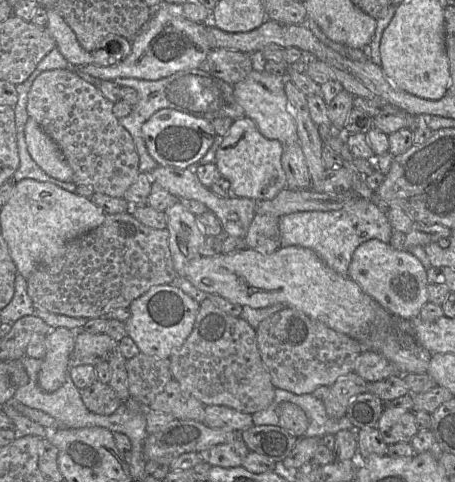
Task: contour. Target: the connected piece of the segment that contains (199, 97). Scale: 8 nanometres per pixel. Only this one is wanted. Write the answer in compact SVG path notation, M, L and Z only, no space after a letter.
M202 69L179 71L159 80L142 80L136 78L117 78L113 80L121 87L131 87L138 93L138 103L132 106L131 113L118 119L118 122L131 134L139 155L140 172L149 173L159 164L149 155L142 134L143 124L158 110L174 109L197 118L213 121L230 117L234 120L245 117L243 108L234 97L233 85L211 75Z

